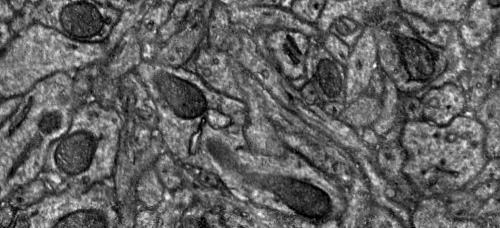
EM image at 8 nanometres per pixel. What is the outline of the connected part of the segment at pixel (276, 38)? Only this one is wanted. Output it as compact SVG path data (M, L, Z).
M266 29L266 46L280 72L293 80L305 73L305 58L310 39L303 33L288 29Z

